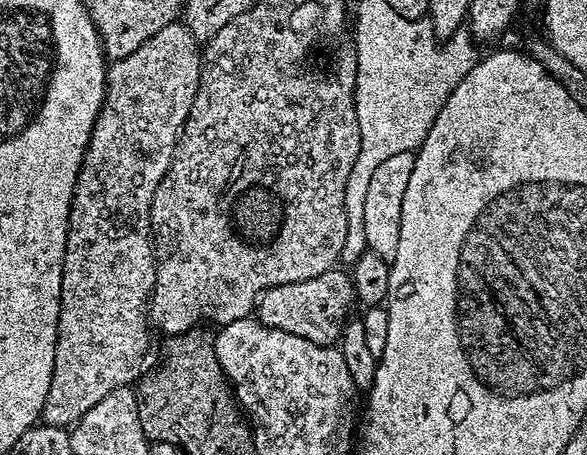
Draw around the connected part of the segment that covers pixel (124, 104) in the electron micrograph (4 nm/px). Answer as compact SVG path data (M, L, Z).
M173 22L162 26L162 30L158 30L158 34L154 34L146 43L138 46L138 50L134 50L134 54L126 54L126 58L113 60L107 65L104 77L104 104L101 106L98 118L92 127L92 133L76 175L76 185L72 191L72 205L68 211L68 233L66 234L66 250L64 251L64 265L62 266L60 313L58 314L56 349L54 350L54 374L50 378L50 390L46 394L46 402L42 413L43 423L48 423L52 428L65 427L64 429L67 429L79 422L86 414L86 410L98 406L98 402L102 402L102 398L106 398L106 394L110 394L119 388L129 387L133 382L141 379L140 367L143 366L144 355L148 352L148 328L150 332L148 306L152 299L152 288L156 284L156 253L152 246L152 223L150 222L152 199L154 198L154 190L158 190L158 186L170 166L176 143L180 137L180 131L190 114L190 106L196 97L198 82L200 81L201 55L201 45L190 34L188 27L182 22Z

